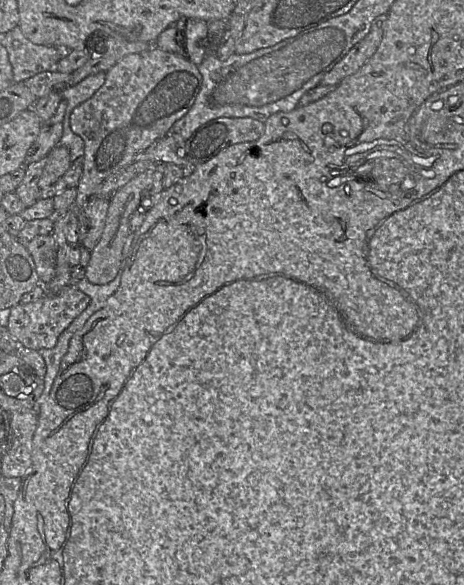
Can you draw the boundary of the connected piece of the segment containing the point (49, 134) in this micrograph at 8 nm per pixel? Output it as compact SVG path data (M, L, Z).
M62 99L54 115L49 120L42 122L38 136L25 156L25 165L46 157L56 145L59 145L66 108L67 102Z

